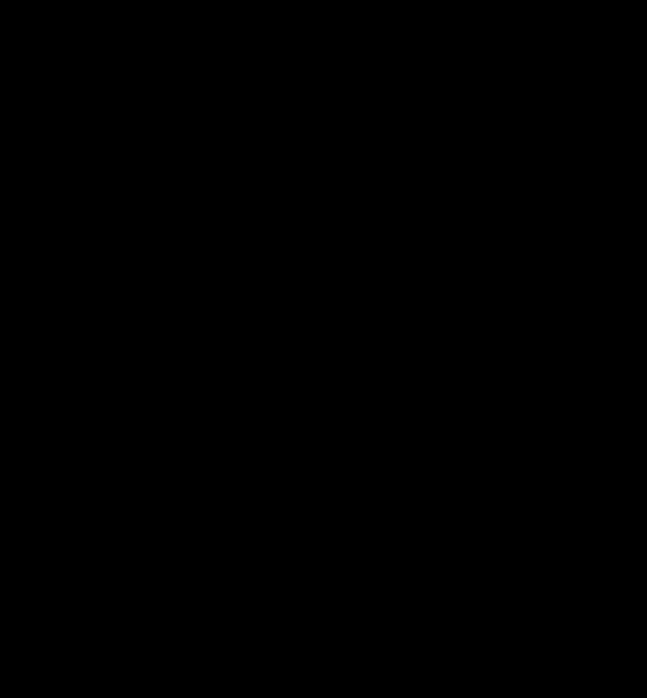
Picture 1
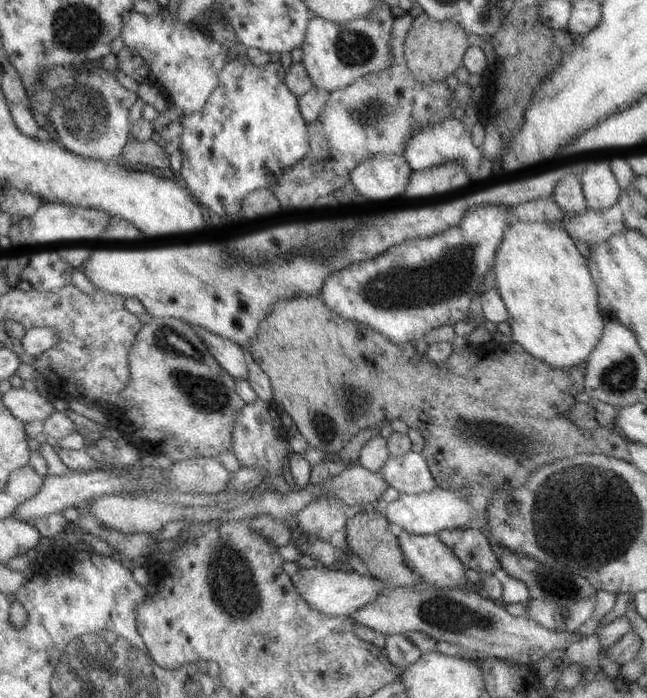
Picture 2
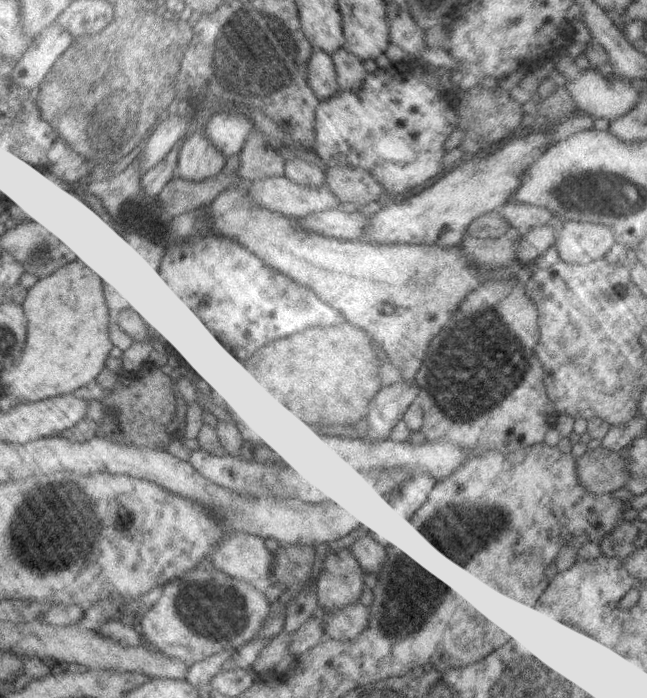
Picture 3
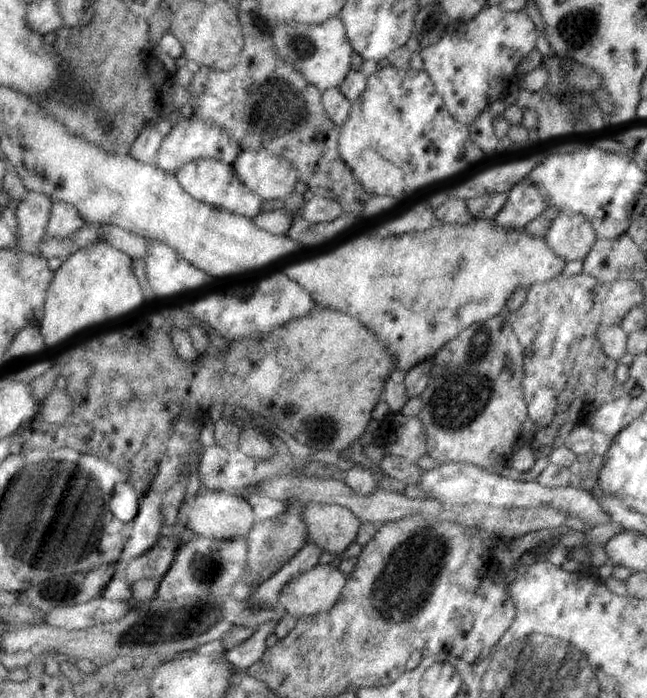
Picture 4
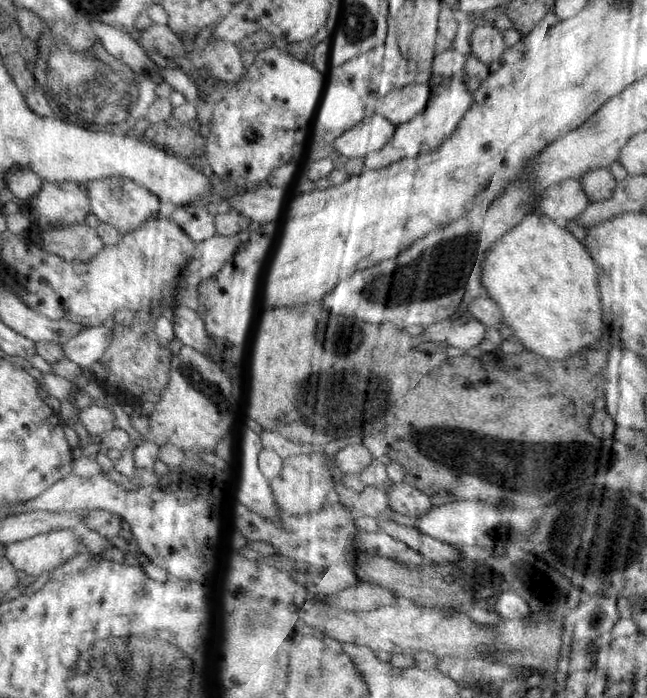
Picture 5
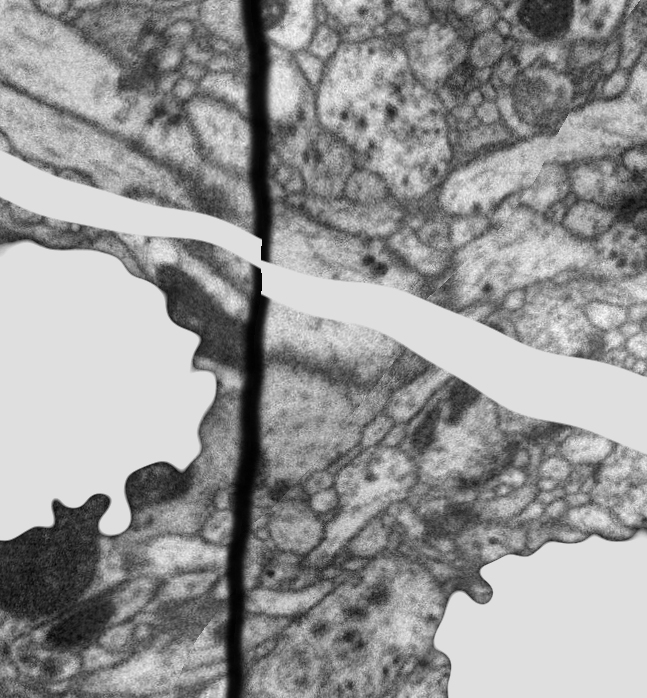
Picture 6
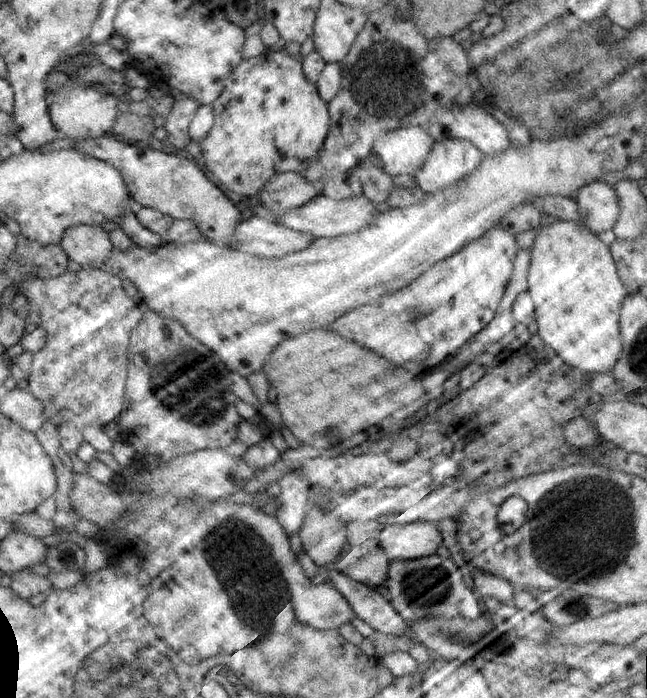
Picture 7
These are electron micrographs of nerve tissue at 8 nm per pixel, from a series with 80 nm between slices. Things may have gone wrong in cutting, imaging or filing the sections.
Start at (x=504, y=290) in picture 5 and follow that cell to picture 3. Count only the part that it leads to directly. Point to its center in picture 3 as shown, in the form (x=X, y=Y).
(x=71, y=337)

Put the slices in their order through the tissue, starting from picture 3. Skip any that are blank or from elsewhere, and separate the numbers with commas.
3, 7, 4, 2, 6, 5

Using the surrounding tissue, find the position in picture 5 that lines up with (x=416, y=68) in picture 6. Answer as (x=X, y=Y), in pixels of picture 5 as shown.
(x=238, y=76)

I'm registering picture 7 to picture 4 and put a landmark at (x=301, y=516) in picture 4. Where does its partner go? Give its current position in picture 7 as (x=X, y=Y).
(x=357, y=519)

